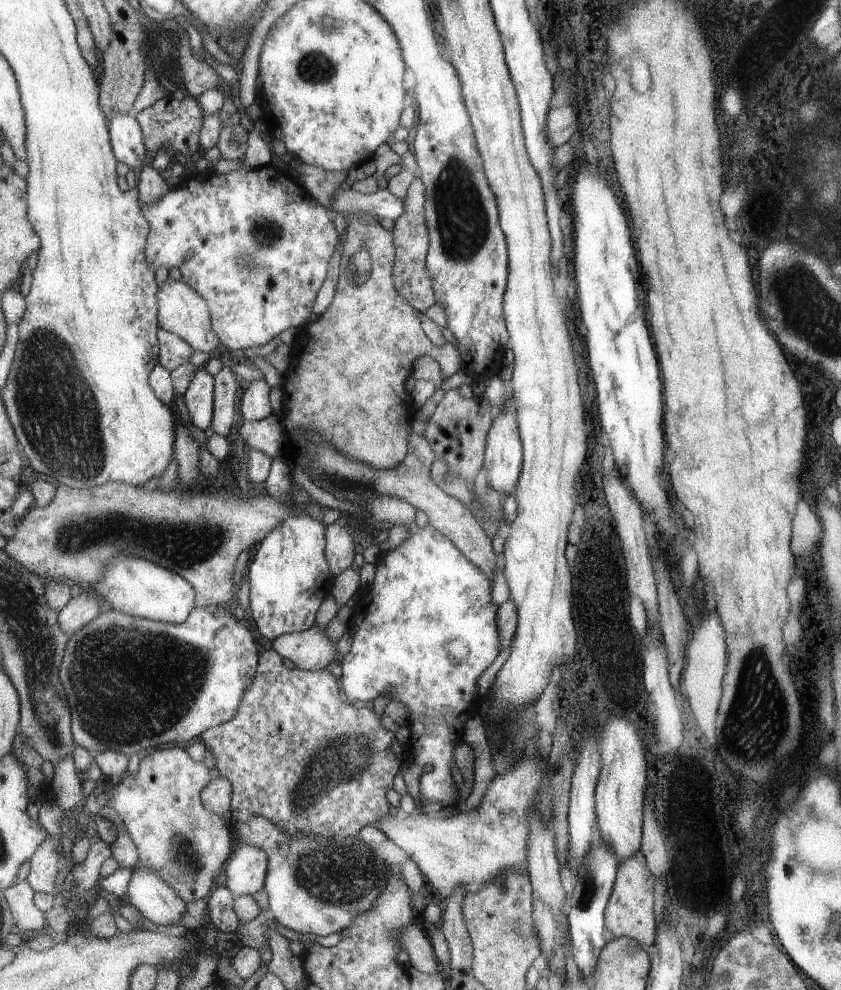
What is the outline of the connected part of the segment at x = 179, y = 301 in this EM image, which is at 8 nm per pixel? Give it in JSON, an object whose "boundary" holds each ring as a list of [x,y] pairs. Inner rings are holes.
{"boundary":[[[169,279],[163,288],[158,289],[158,319],[165,330],[178,334],[195,350],[211,354],[219,344],[222,344],[220,336],[212,325],[208,300],[181,279],[179,281]]]}

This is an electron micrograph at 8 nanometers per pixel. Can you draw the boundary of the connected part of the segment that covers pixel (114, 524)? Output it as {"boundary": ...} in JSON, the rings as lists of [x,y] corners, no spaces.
{"boundary":[[[109,482],[97,488],[89,488],[87,492],[87,489],[73,490],[70,486],[60,484],[49,506],[30,505],[27,514],[19,521],[15,536],[8,539],[3,550],[45,580],[57,579],[77,584],[89,582],[89,585],[104,577],[113,558],[131,554],[184,576],[196,588],[197,607],[231,606],[239,588],[233,574],[241,552],[257,547],[292,515],[292,510],[267,492],[259,490],[252,500],[239,500],[235,496],[229,498],[229,494],[203,494],[197,490],[190,492],[191,489],[187,488],[183,500],[182,489],[178,485],[161,492],[158,488],[149,491],[142,486],[135,488],[123,482]]]}

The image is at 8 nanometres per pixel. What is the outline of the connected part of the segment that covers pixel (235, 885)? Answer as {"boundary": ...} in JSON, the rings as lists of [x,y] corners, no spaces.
{"boundary":[[[239,842],[226,864],[225,886],[236,896],[251,895],[266,886],[269,857],[264,849]]]}

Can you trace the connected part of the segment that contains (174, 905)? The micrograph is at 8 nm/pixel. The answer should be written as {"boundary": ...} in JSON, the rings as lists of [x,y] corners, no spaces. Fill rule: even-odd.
{"boundary":[[[135,868],[129,886],[126,902],[133,904],[144,917],[157,925],[177,925],[188,913],[188,904],[156,872]]]}

